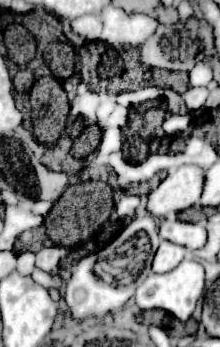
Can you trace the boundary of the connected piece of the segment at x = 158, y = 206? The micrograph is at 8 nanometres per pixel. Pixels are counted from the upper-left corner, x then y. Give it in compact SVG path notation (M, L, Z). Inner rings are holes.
M185 165L171 171L161 185L149 193L147 211L155 217L185 211L199 203L203 191L203 169L197 165Z

